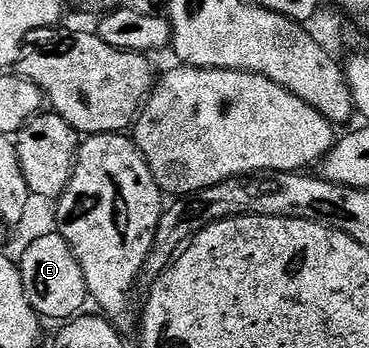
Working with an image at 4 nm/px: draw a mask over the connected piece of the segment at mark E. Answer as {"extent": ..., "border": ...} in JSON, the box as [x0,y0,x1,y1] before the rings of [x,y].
{"extent":[17,233,89,321],"border":[[[57,233],[37,236],[24,249],[23,260],[20,258],[17,266],[21,273],[25,297],[29,297],[29,305],[33,305],[33,309],[44,320],[70,321],[89,303],[85,273],[81,273],[81,265],[77,265],[73,249],[69,249],[69,245]]]}

